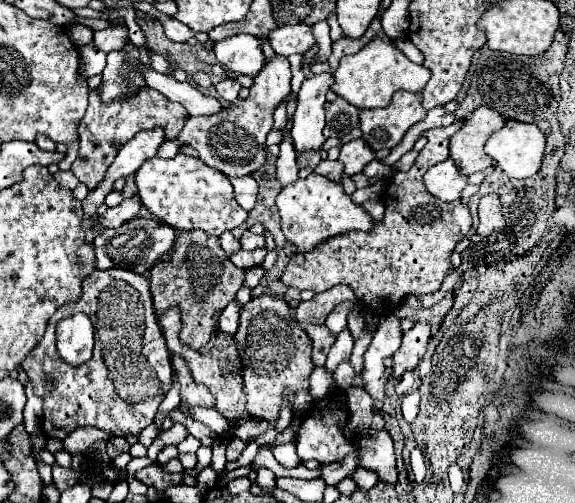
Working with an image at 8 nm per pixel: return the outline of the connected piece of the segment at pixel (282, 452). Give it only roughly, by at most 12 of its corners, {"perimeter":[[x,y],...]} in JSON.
{"perimeter":[[295,444],[275,446],[273,454],[285,468],[301,464]]}

